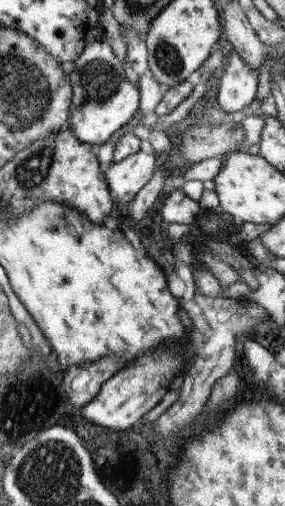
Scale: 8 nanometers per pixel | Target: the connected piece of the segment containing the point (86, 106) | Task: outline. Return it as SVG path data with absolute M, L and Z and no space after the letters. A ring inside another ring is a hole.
M102 36L97 41L88 42L86 50L82 50L80 58L74 62L74 68L68 74L71 86L68 123L80 142L100 145L135 116L139 91L124 74L123 66Z

